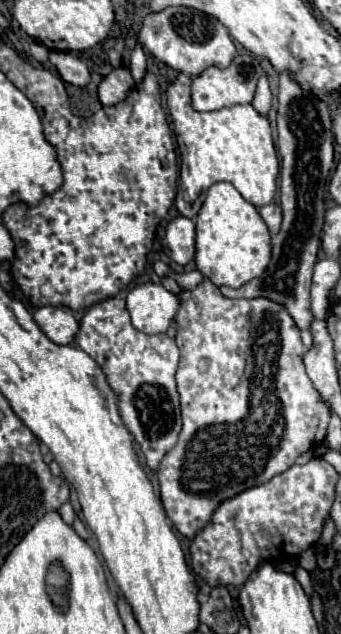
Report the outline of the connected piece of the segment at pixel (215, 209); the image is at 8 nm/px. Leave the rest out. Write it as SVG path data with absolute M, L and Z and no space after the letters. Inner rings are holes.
M230 182L214 184L196 220L196 268L216 286L240 288L244 282L264 274L270 264L270 254L270 232L258 208L242 198Z

